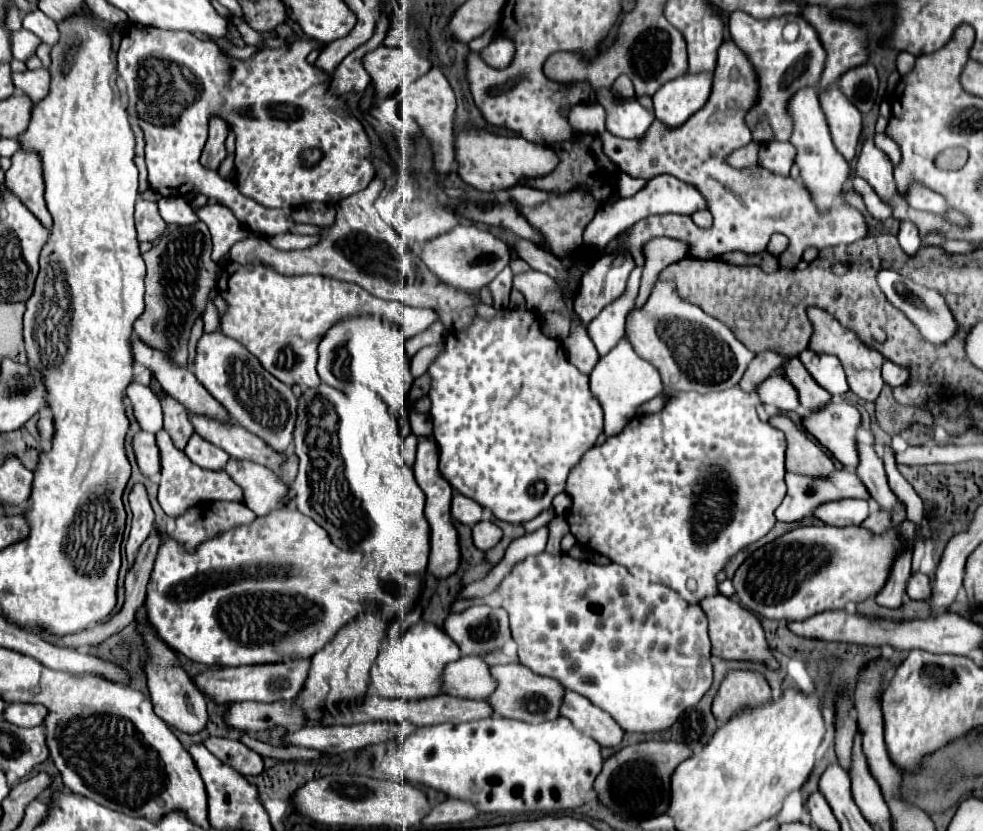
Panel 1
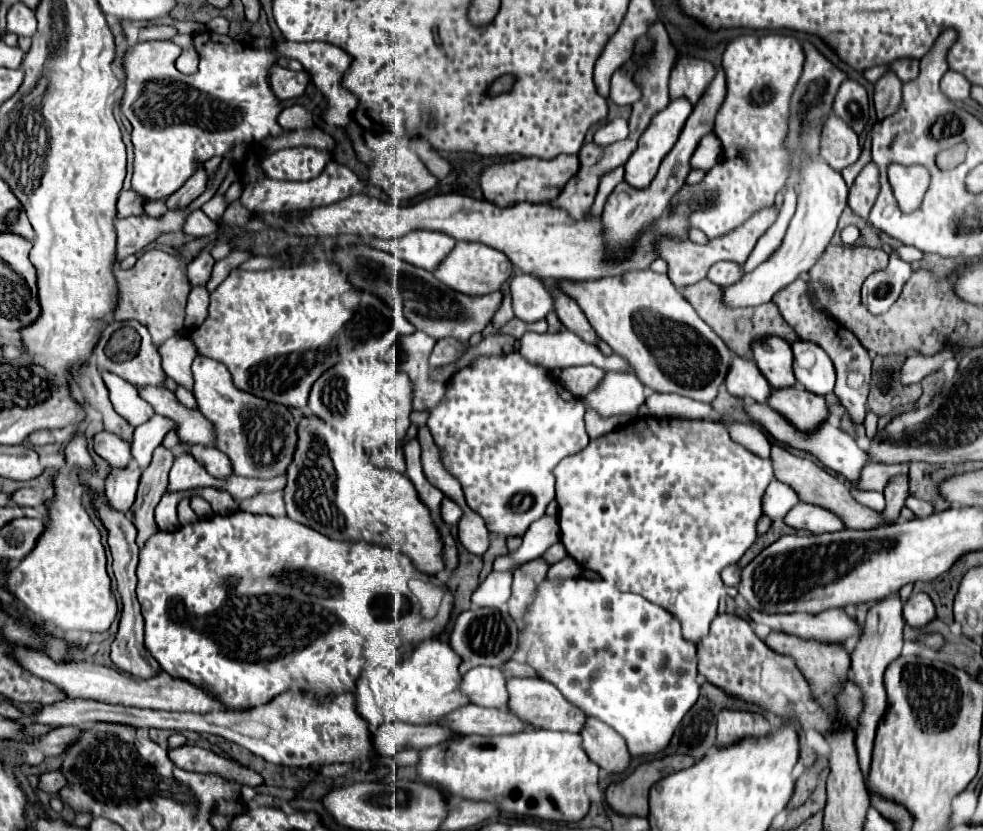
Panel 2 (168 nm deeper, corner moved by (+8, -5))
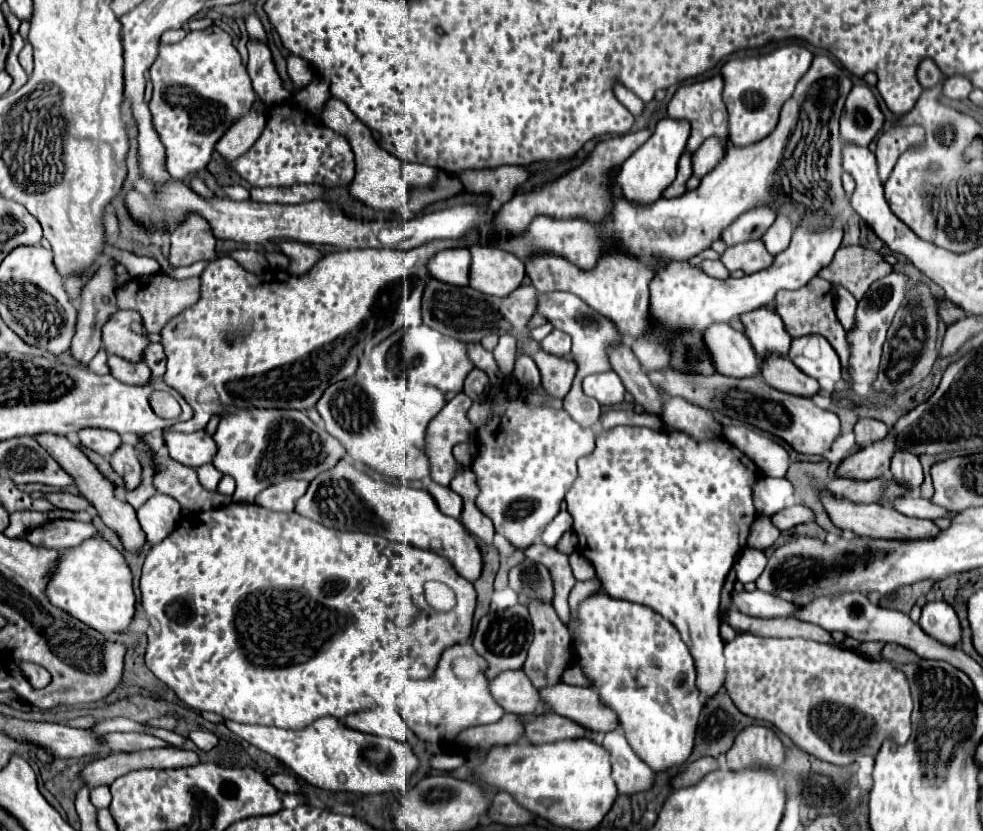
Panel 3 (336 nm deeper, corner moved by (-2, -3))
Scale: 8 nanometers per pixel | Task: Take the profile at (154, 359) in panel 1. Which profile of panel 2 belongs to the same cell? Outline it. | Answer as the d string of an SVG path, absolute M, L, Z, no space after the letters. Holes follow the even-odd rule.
M130 321L130 327L142 337L140 341L140 349L138 353L132 357L132 359L126 359L126 361L112 361L106 353L104 353L104 343L106 343L106 337L110 337L110 333L114 331L112 325L106 327L102 331L102 337L98 339L96 347L94 347L94 355L96 355L96 363L100 369L104 371L110 371L122 379L126 379L128 383L132 385L158 385L162 387L164 379L166 379L166 373L162 371L162 365L160 365L160 355L146 331L146 327L138 321Z

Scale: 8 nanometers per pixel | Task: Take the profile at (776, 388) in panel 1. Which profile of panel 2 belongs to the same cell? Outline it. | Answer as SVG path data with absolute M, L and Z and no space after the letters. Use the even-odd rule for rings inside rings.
M734 355L734 363L730 363L730 371L726 375L726 389L734 397L752 397L758 403L766 403L772 391L770 383L758 371L752 359L740 359Z

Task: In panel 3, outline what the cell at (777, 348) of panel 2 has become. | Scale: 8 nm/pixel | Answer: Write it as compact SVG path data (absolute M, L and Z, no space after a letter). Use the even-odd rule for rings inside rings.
M764 307L764 309L756 309L756 313L744 313L744 317L740 317L740 319L746 327L746 335L754 347L756 355L762 361L766 361L770 355L788 357L792 337L786 331L778 313L772 313Z

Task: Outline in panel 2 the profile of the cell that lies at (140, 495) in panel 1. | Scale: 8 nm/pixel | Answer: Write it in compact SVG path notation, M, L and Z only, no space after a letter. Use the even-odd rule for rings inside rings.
M130 465L124 469L112 469L110 475L104 479L110 507L128 513L136 497L138 479L140 479L140 469L136 465Z

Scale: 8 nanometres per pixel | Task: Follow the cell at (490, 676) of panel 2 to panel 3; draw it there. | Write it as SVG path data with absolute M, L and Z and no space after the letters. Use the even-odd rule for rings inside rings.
M502 671L488 683L490 695L496 703L502 705L506 713L534 713L540 705L536 697L536 687L530 685L530 679L518 671Z

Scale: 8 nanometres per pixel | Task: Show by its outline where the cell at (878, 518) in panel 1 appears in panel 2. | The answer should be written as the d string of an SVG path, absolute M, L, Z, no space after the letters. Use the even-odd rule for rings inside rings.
M896 475L894 479L890 479L890 483L886 483L884 487L884 497L886 497L886 509L882 511L882 515L888 521L894 521L900 517L900 509L904 507L904 501L908 497L908 475Z

